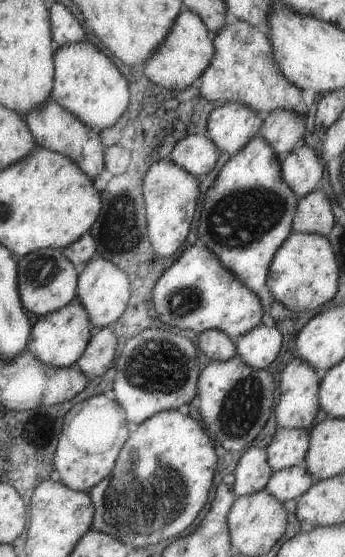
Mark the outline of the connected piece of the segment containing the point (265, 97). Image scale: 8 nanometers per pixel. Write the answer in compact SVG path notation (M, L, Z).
M227 17L220 30L211 35L211 41L213 57L198 78L202 98L217 104L241 102L255 110L262 121L272 109L293 110L306 116L301 90L289 83L277 68L267 36L258 27L236 17Z

